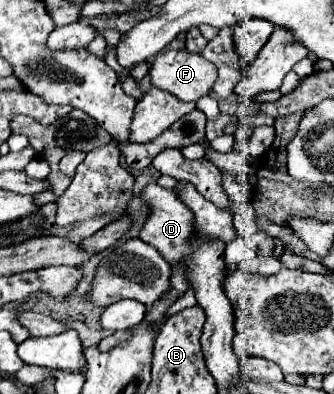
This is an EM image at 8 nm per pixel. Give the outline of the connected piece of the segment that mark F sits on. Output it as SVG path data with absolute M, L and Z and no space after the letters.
M168 50L154 58L148 70L152 86L174 94L182 102L196 102L216 82L216 66L188 50Z

